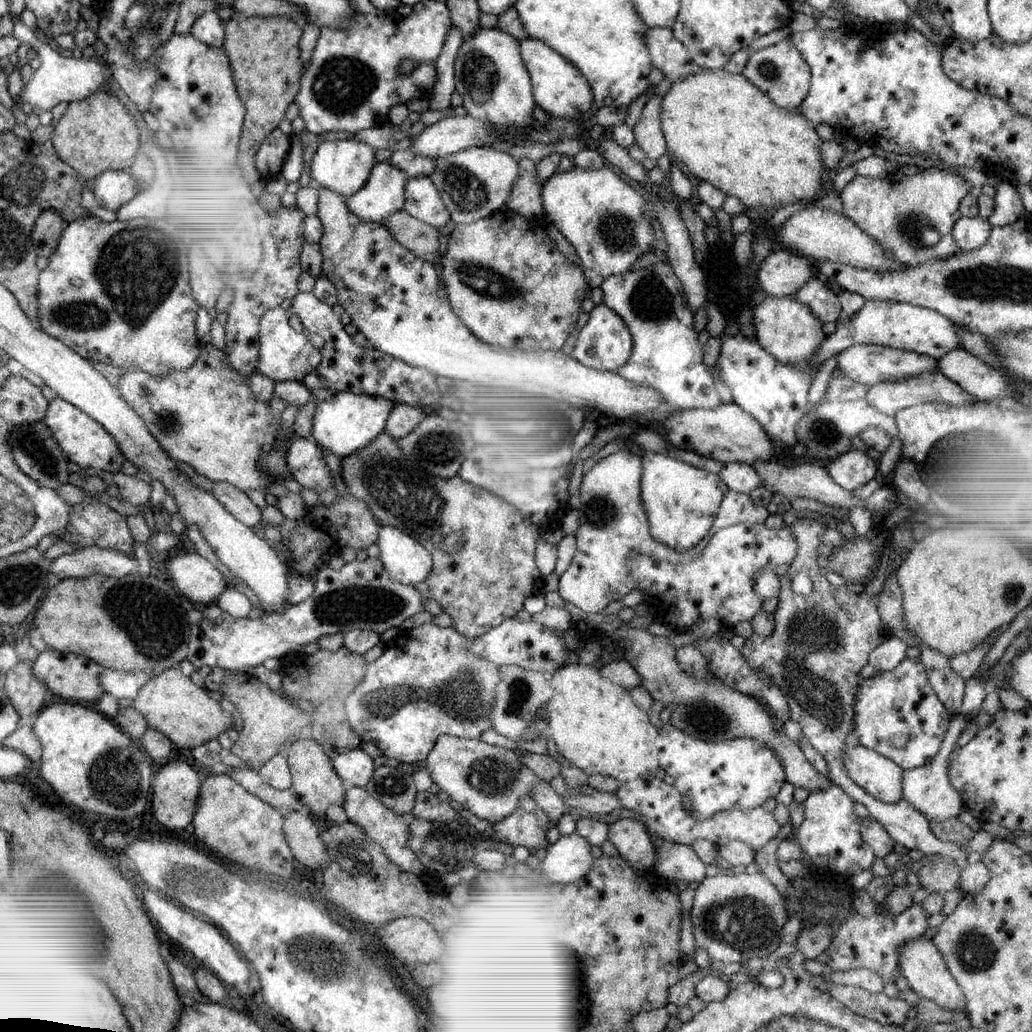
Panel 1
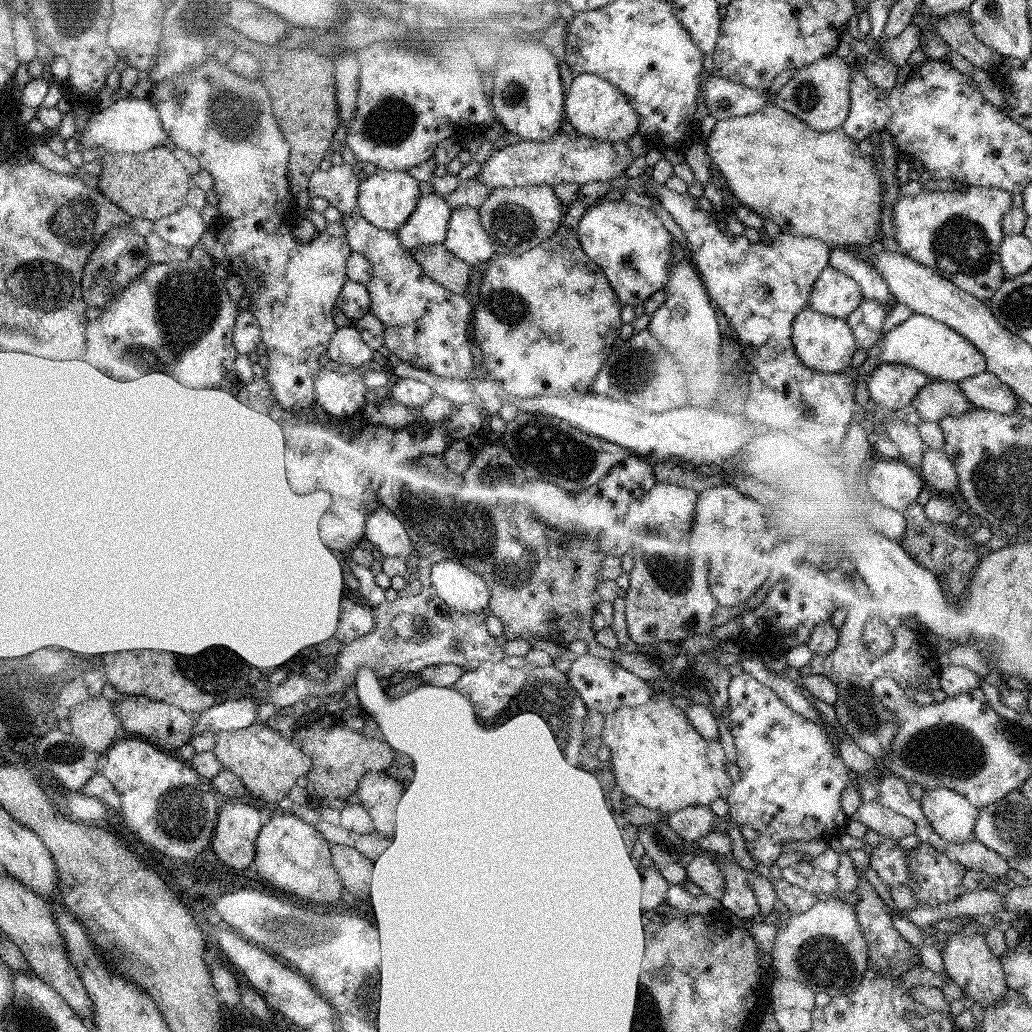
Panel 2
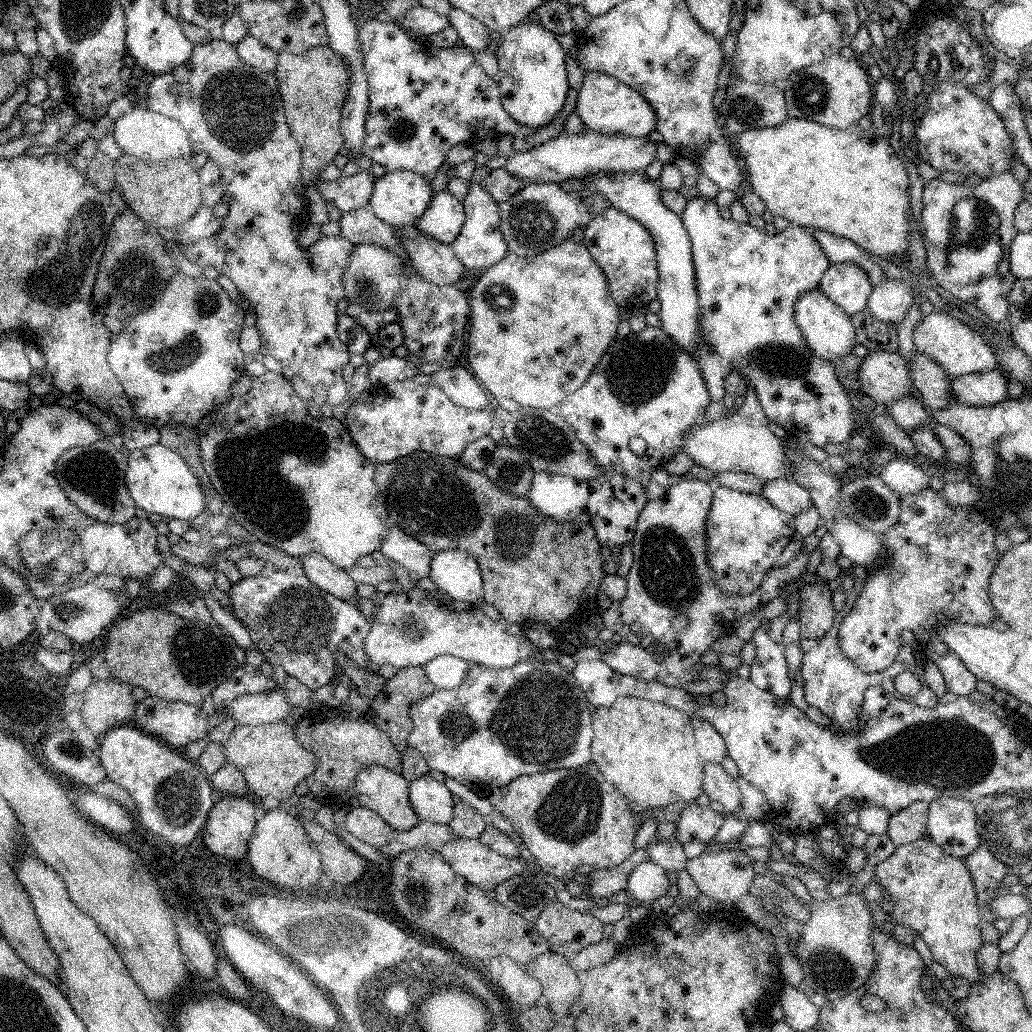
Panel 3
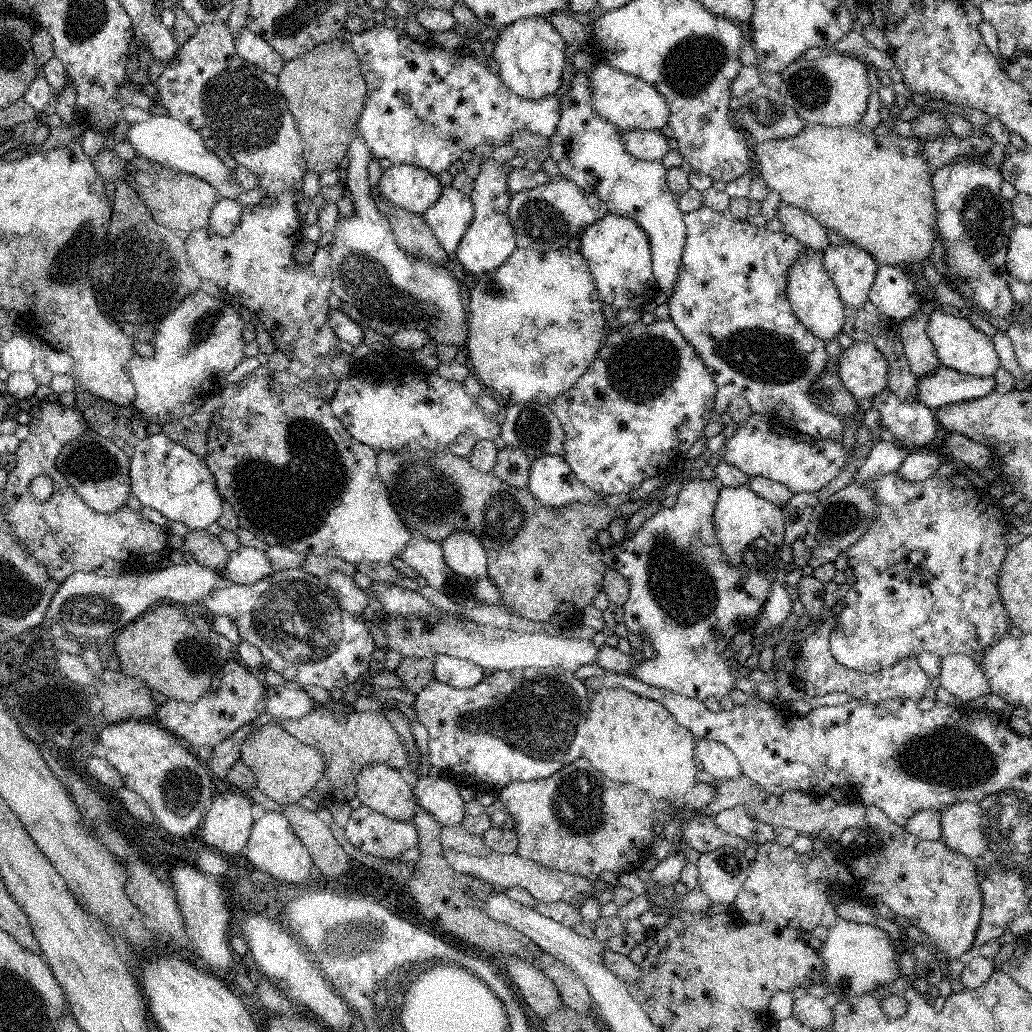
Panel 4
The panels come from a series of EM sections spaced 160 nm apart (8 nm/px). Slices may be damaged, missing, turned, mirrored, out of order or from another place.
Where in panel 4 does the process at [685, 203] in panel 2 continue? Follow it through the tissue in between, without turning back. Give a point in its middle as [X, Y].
[731, 304]

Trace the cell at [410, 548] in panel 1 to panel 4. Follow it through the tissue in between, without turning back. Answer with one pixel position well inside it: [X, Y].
[463, 553]

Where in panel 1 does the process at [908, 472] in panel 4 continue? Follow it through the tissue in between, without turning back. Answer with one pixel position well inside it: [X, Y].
[854, 471]

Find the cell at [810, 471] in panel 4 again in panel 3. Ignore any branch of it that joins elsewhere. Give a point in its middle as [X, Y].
[742, 443]

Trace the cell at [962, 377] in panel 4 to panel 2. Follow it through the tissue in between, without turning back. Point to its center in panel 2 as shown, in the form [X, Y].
[987, 392]

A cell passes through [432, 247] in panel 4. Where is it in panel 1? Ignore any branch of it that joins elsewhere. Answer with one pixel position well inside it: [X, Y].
[423, 239]

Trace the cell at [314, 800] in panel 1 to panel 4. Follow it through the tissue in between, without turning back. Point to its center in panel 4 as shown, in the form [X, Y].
[382, 788]

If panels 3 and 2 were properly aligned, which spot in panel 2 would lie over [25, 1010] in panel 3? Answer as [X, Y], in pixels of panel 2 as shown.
[31, 1012]

